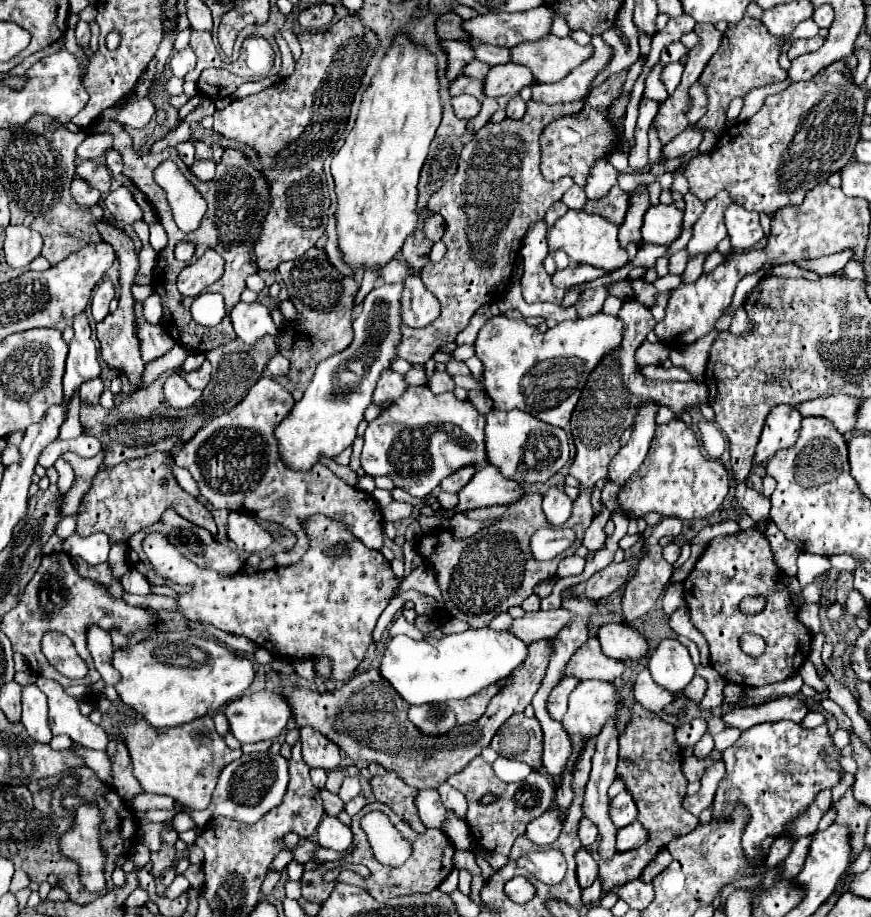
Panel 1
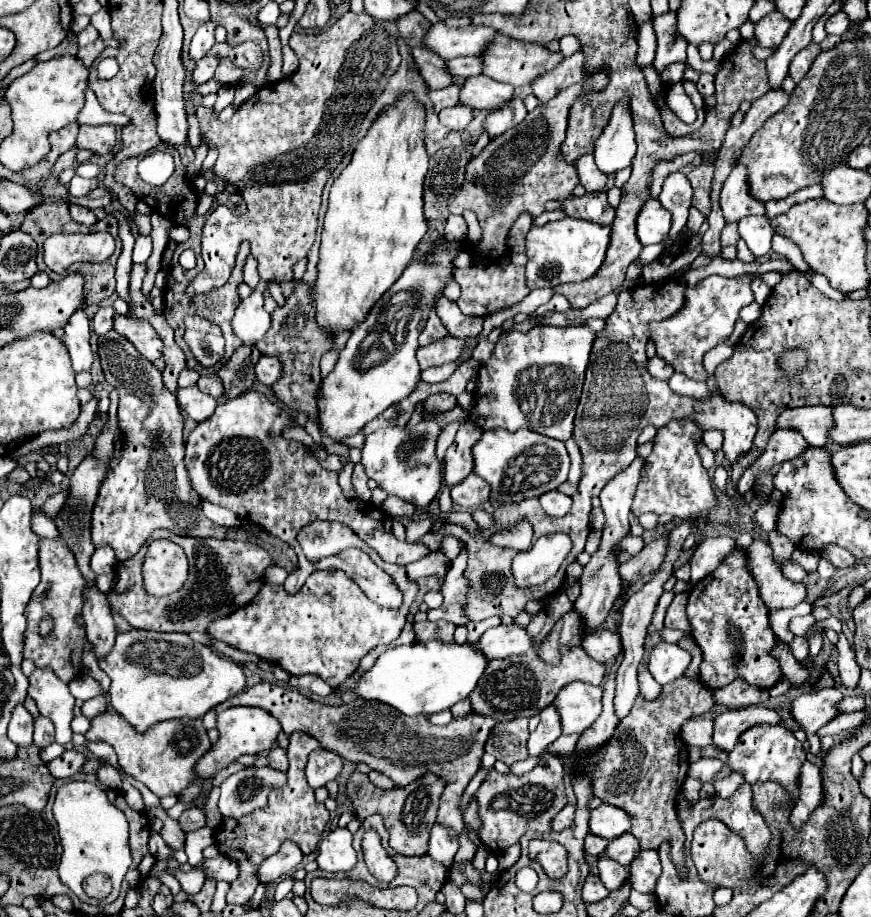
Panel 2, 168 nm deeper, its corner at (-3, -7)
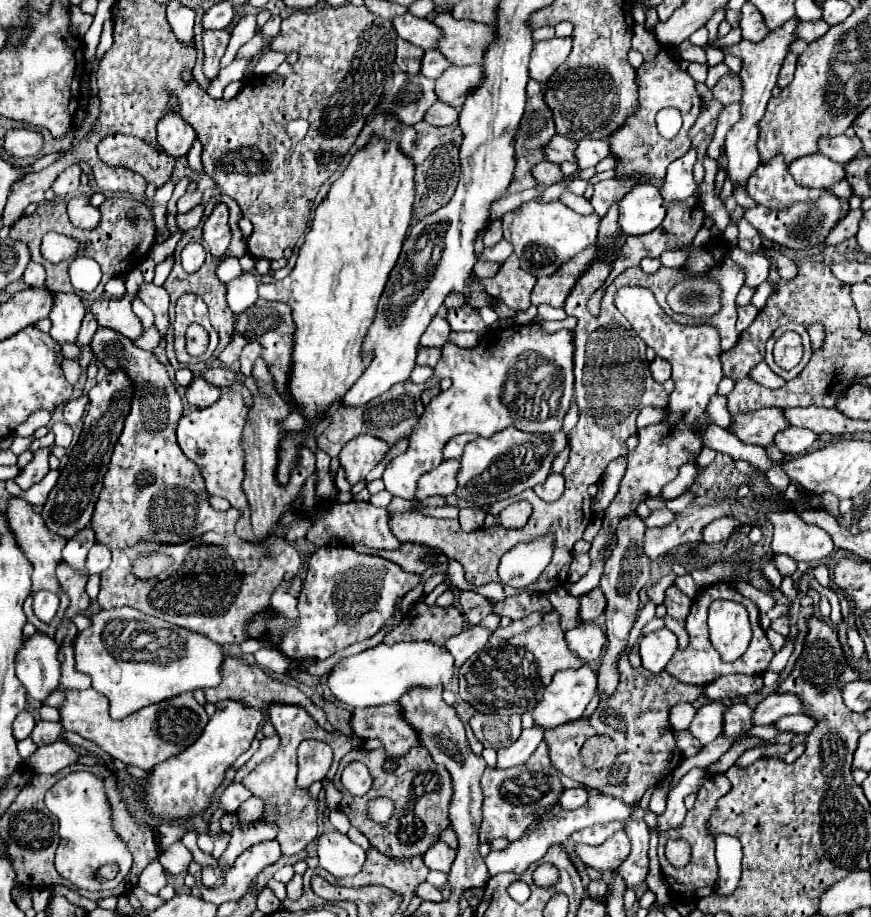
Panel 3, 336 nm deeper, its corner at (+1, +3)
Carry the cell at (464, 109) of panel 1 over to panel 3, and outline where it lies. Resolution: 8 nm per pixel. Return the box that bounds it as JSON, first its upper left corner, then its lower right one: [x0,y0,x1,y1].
[424,101,460,127]

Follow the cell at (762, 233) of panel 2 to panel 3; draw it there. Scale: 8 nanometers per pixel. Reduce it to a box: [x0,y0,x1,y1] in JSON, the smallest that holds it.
[746,195,840,251]

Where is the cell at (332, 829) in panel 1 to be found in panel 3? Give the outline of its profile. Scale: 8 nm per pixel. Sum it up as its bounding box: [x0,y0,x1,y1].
[318,829,366,877]

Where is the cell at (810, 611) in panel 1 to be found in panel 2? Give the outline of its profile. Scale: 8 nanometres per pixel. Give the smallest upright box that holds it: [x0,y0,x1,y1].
[788,615,814,637]

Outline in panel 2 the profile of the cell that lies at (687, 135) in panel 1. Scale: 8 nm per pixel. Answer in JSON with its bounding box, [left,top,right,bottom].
[650,153,696,199]

